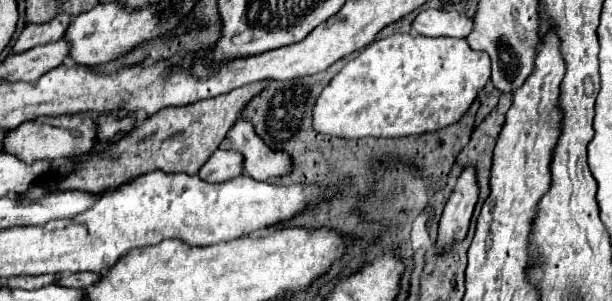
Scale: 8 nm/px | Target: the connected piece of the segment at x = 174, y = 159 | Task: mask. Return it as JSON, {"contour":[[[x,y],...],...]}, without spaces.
{"contour":[[[257,81],[245,87],[239,87],[231,93],[205,99],[193,105],[185,107],[167,107],[145,121],[137,123],[137,127],[121,137],[117,143],[109,145],[103,155],[93,155],[85,163],[81,163],[75,173],[63,179],[59,183],[61,191],[69,189],[81,189],[81,191],[91,191],[99,193],[105,187],[117,187],[133,177],[139,177],[143,173],[161,169],[161,171],[183,171],[189,175],[195,175],[199,167],[217,151],[219,143],[225,139],[227,131],[235,125],[235,121],[243,115],[243,107],[261,91],[269,85],[271,81]]]}

